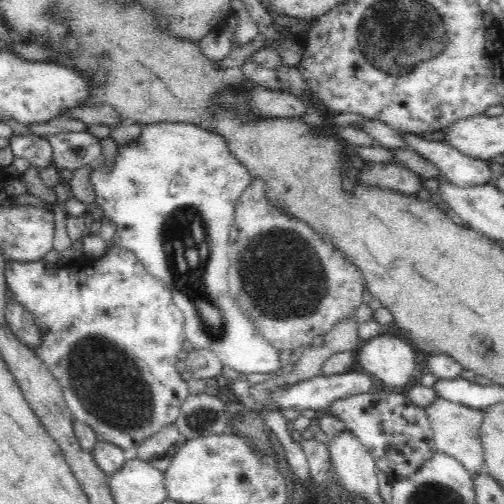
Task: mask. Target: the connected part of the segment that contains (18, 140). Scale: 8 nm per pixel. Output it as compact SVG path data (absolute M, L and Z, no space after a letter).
M12 135L9 138L8 148L14 156L26 158L32 166L40 170L46 165L53 164L53 150L49 140L36 135Z

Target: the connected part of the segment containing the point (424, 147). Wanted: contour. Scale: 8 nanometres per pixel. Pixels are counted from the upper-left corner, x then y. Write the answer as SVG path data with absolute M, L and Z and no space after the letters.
M401 132L406 146L434 163L452 184L474 186L493 184L493 175L486 160L470 158L444 141L426 140L417 134Z

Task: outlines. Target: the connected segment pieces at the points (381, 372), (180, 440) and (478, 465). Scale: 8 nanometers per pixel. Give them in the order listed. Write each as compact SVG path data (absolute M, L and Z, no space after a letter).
M388 333L370 338L358 352L363 372L373 376L385 389L402 390L416 376L414 348Z
M172 424L156 434L152 434L142 444L138 444L131 455L150 463L154 468L164 473L172 457L186 441L175 424Z
M437 396L425 410L433 430L437 451L453 456L471 475L480 474L484 469L483 444L481 441L483 412Z

